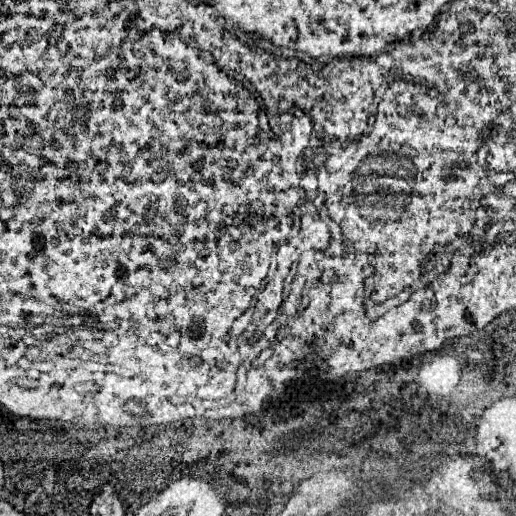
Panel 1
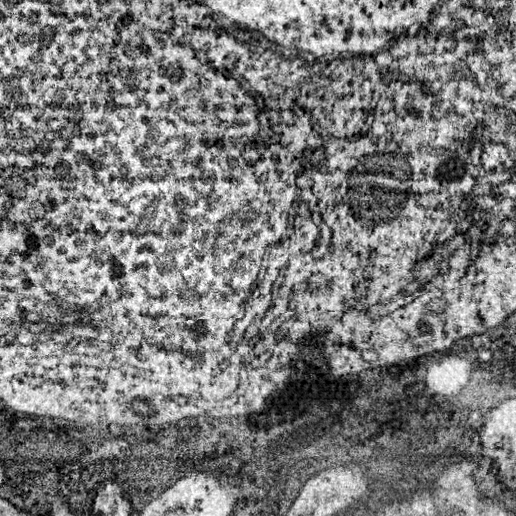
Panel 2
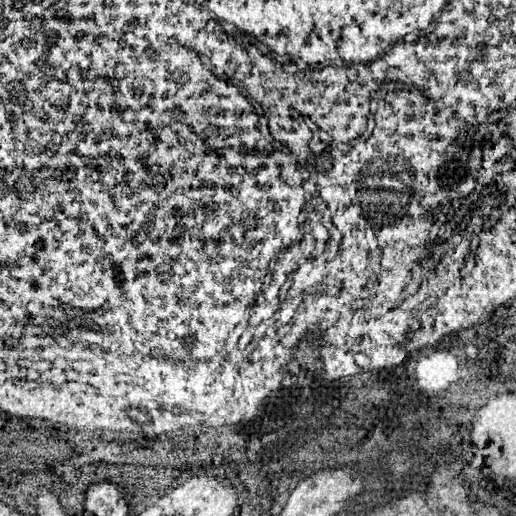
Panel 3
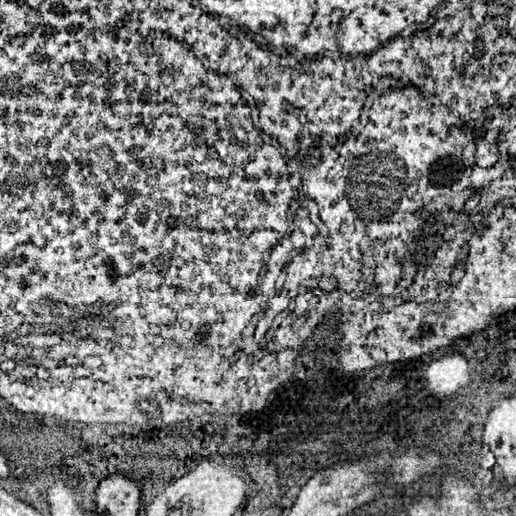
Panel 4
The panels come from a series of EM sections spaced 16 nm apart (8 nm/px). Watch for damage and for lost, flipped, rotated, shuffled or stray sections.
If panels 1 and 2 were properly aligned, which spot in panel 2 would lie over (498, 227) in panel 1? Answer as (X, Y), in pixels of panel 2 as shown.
(496, 229)

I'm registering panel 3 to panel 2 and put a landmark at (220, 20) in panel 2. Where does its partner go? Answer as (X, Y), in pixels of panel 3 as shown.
(222, 26)

